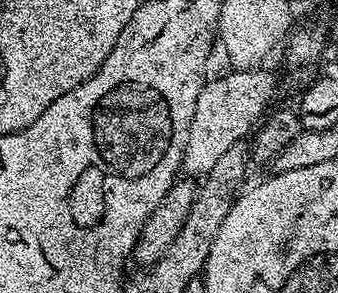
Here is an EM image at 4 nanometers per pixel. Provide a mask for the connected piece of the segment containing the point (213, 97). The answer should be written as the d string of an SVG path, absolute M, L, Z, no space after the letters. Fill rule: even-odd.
M234 69L233 74L225 74L222 78L210 77L206 81L199 92L199 100L195 100L195 116L187 136L185 159L181 162L181 169L186 175L209 174L223 152L227 152L231 144L248 139L266 111L273 106L271 104L276 100L281 86L271 71L263 69Z

